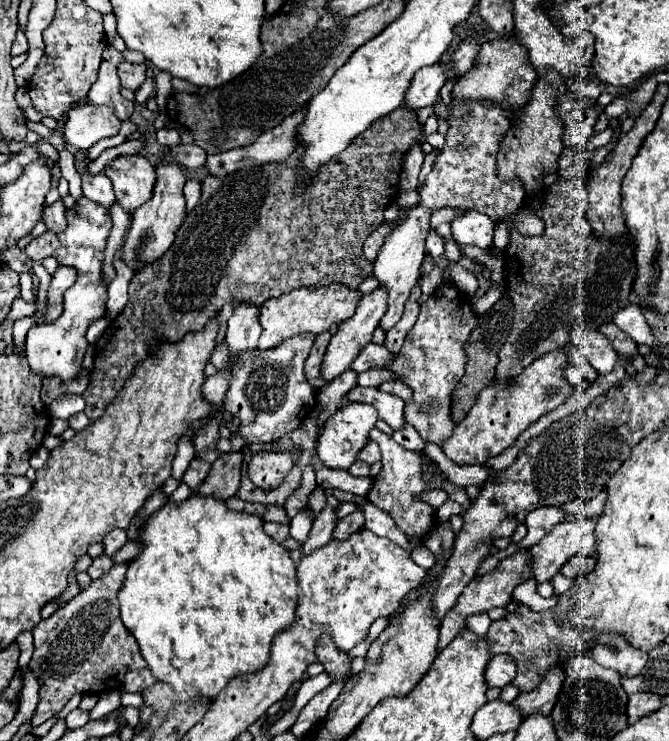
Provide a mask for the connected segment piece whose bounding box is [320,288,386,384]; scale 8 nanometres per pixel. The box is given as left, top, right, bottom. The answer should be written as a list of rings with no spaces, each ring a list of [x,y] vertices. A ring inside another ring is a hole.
[[[376,288],[374,292],[362,296],[354,316],[350,316],[348,320],[344,320],[340,324],[340,328],[336,330],[336,334],[332,336],[332,340],[330,340],[328,348],[326,348],[324,364],[322,364],[322,370],[320,370],[326,384],[330,384],[334,378],[338,378],[342,372],[346,372],[352,366],[358,352],[372,340],[372,332],[376,330],[378,320],[380,320],[380,316],[384,316],[384,312],[386,312],[386,292],[384,292],[384,288]]]

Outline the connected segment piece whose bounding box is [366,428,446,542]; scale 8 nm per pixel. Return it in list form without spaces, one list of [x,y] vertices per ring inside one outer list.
[[[372,428],[370,438],[376,440],[382,450],[382,470],[374,478],[374,484],[372,484],[370,492],[366,494],[366,500],[370,500],[370,504],[374,504],[376,508],[390,514],[392,520],[396,522],[396,526],[404,532],[404,536],[408,540],[420,542],[422,538],[428,536],[428,530],[432,532],[432,528],[436,526],[436,518],[434,518],[436,510],[434,510],[434,506],[424,502],[420,498],[420,494],[442,488],[442,484],[446,482],[446,474],[438,472],[432,480],[428,480],[424,474],[424,466],[432,464],[432,460],[428,460],[428,456],[424,456],[424,452],[414,452],[414,450],[402,448],[398,442],[392,440],[392,436],[380,432],[378,428]]]

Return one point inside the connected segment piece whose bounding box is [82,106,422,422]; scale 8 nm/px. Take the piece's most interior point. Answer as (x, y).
(250, 238)

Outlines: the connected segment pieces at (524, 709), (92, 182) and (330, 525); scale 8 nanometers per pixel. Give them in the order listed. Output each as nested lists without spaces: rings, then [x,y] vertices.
[[[552,668],[548,672],[548,676],[542,680],[542,684],[534,692],[520,694],[512,702],[512,706],[520,710],[522,718],[528,718],[532,714],[550,716],[550,712],[554,708],[554,702],[556,702],[556,696],[560,692],[562,680],[564,680],[564,670],[562,668]]]
[[[104,174],[84,176],[82,178],[82,192],[88,200],[104,206],[106,212],[110,212],[110,206],[116,202],[114,192],[112,192],[112,182]]]
[[[318,516],[318,518],[314,520],[314,526],[312,526],[312,530],[310,530],[308,540],[306,540],[306,542],[302,544],[302,548],[300,548],[300,550],[302,550],[302,556],[308,556],[308,554],[316,552],[318,548],[326,546],[328,540],[332,538],[332,530],[334,530],[336,522],[338,522],[336,516]]]

